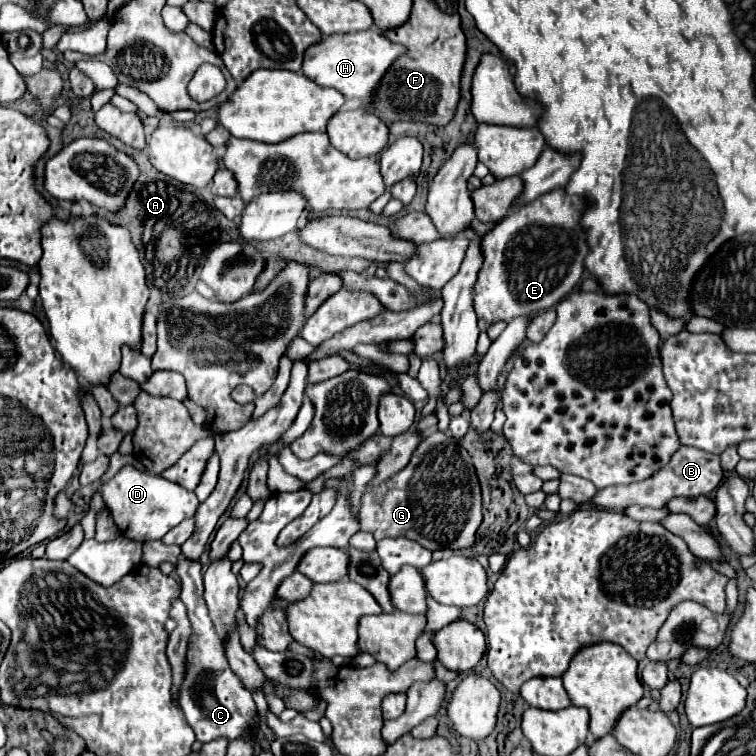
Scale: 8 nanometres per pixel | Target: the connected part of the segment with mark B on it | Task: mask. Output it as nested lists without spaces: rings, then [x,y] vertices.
[[[681,445],[679,451],[669,459],[669,463],[665,467],[661,467],[655,475],[651,475],[651,477],[647,477],[645,481],[639,481],[639,483],[613,485],[613,487],[601,489],[595,495],[593,503],[597,507],[615,509],[615,511],[623,511],[627,505],[643,505],[643,507],[661,509],[673,497],[697,497],[697,495],[710,494],[722,483],[724,477],[719,455],[711,455],[707,451]]]

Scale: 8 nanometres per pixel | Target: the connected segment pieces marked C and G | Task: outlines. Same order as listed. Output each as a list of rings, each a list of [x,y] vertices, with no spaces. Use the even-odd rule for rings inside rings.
[[[179,555],[177,575],[183,587],[181,601],[185,603],[187,617],[191,621],[191,639],[187,643],[187,669],[179,689],[179,705],[191,729],[195,729],[199,743],[209,743],[217,737],[227,737],[229,741],[237,739],[249,731],[257,707],[253,703],[251,691],[247,691],[243,683],[239,683],[239,677],[231,671],[225,651],[219,643],[219,635],[215,635],[215,627],[211,627],[211,617],[207,615],[207,605],[203,599],[201,563]]]
[[[427,433],[423,437],[423,443],[419,443],[419,447],[415,449],[415,455],[411,455],[411,461],[405,465],[405,469],[401,469],[379,487],[367,487],[361,499],[359,519],[361,531],[371,533],[375,541],[385,537],[407,537],[431,551],[471,547],[481,525],[481,487],[469,453],[449,433]]]

